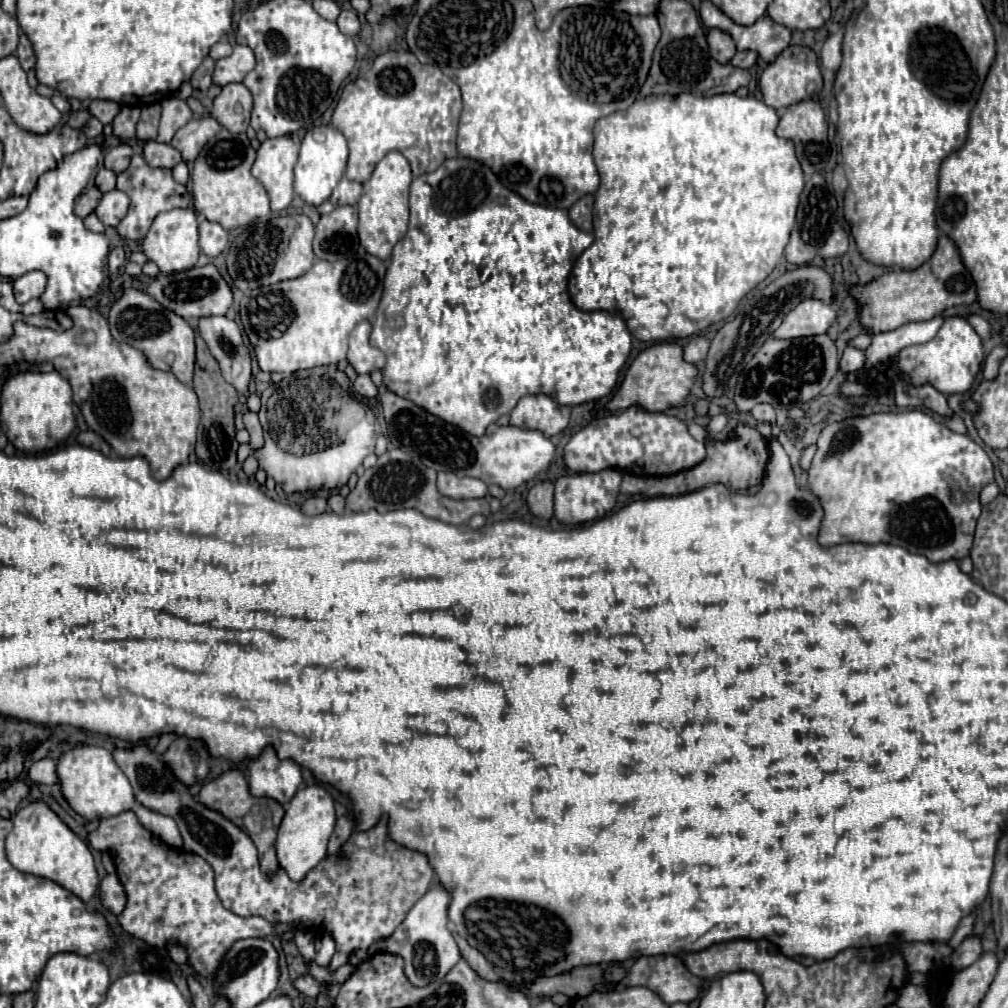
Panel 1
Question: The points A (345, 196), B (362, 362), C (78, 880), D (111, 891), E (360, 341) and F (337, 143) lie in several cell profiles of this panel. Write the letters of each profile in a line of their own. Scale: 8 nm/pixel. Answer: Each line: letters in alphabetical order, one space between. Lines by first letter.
A
B E
C
D
F

